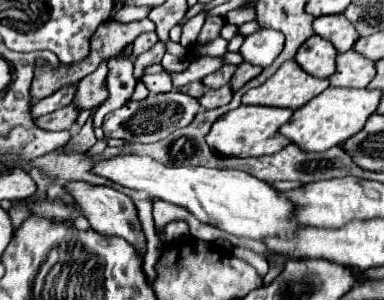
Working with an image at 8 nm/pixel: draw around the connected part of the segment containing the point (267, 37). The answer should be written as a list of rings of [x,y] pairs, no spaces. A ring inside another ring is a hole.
[[[260,28],[244,38],[240,46],[240,54],[244,62],[266,68],[278,58],[282,48],[284,48],[284,36],[278,30]]]

